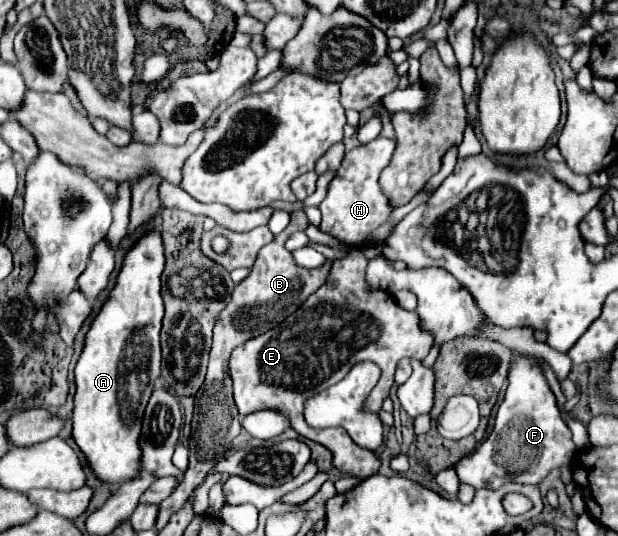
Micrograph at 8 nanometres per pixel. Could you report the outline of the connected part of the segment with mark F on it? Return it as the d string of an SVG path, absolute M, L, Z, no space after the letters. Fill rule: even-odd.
M514 355L508 367L508 381L504 403L496 413L494 431L480 447L476 447L474 453L456 463L460 483L468 483L474 489L496 489L506 481L538 485L550 471L570 465L578 453L578 447L572 441L572 431L560 415L558 401L540 363L532 357Z

